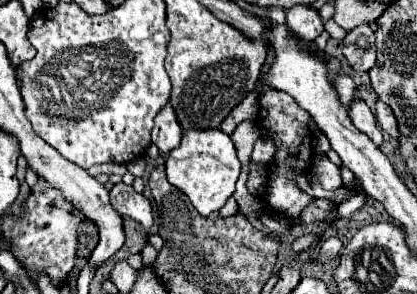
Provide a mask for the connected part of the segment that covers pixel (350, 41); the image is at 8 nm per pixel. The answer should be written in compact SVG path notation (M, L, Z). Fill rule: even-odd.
M365 22L347 32L347 38L343 40L343 54L359 72L369 70L375 64L375 30L377 22Z

